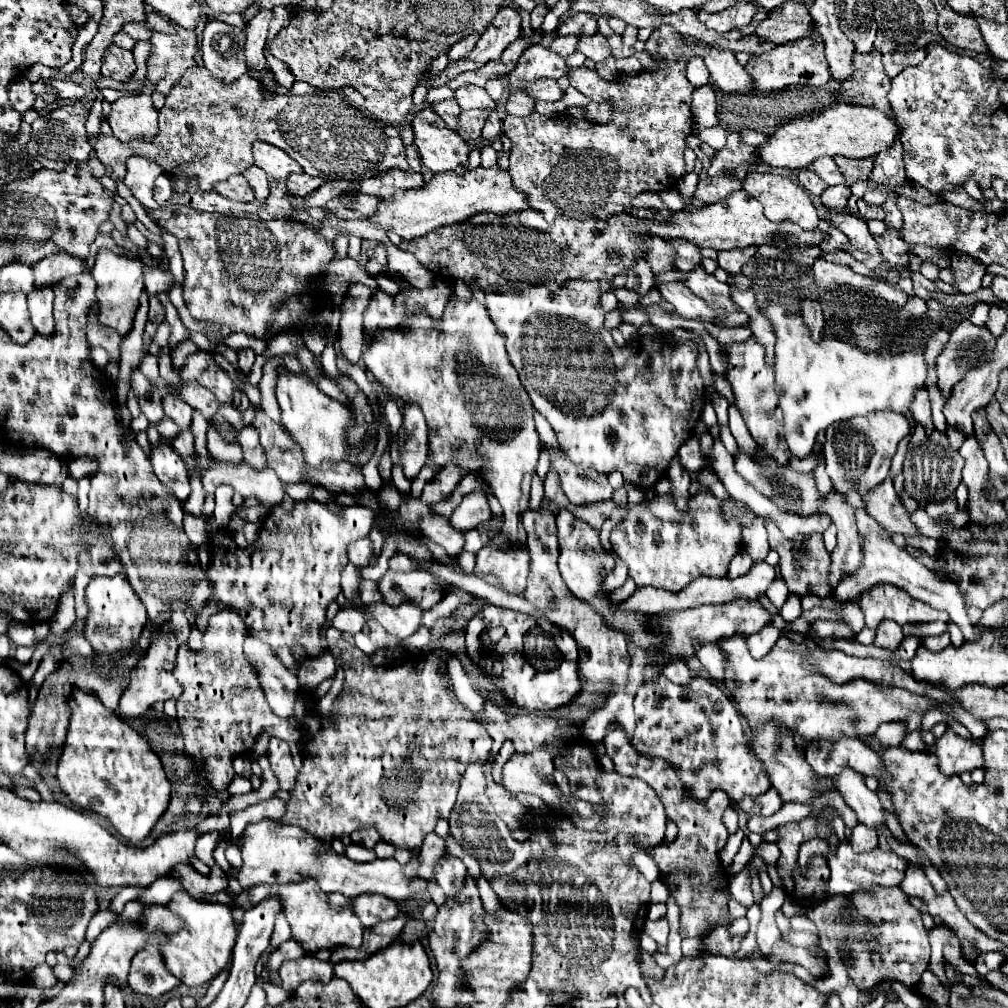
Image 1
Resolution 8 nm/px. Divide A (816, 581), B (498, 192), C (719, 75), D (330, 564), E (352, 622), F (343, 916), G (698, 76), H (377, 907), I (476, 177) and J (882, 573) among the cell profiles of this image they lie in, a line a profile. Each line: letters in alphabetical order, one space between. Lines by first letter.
A
B I
C
D
E
F
G
H
J

